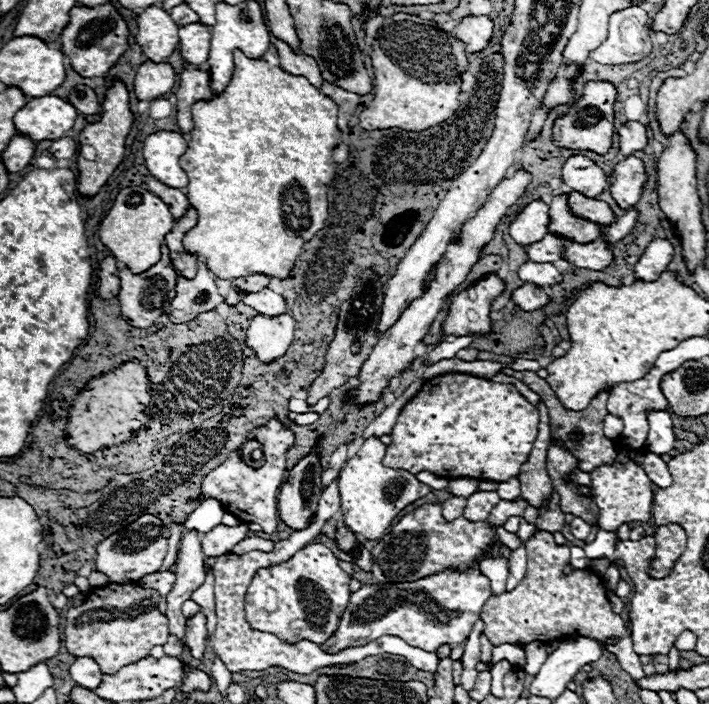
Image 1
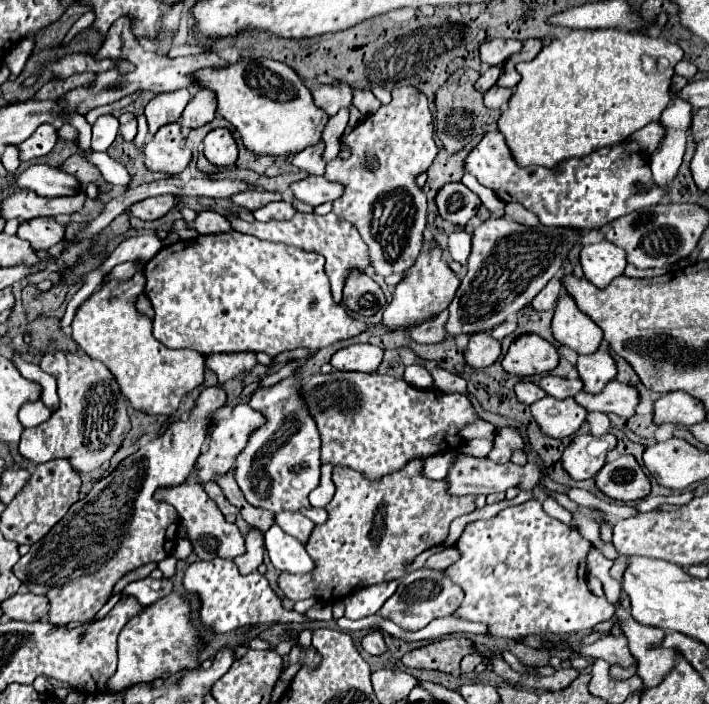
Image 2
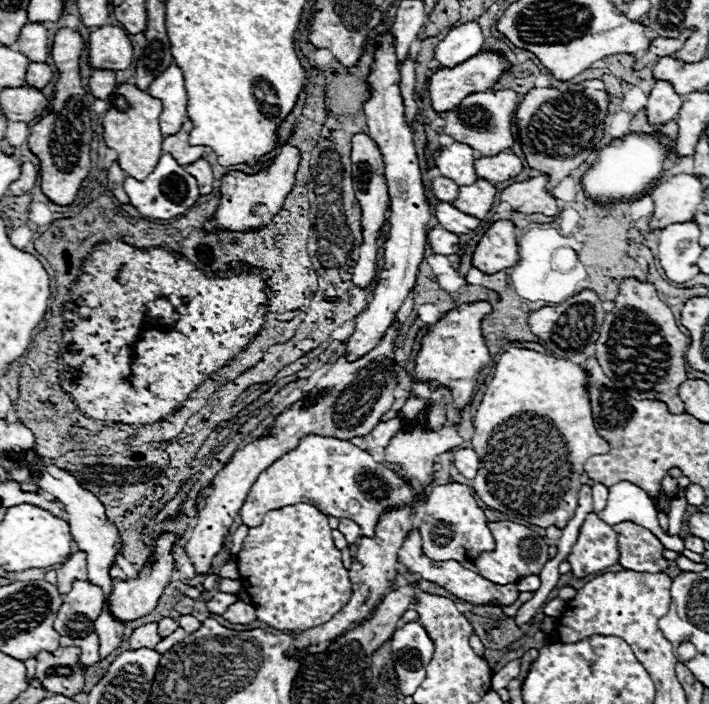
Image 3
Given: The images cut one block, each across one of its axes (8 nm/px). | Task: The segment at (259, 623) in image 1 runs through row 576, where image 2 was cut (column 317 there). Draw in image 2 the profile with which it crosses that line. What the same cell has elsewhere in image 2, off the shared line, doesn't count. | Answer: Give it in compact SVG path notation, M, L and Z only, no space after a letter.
M240 232L198 236L194 240L180 240L172 246L164 246L144 266L148 280L146 296L156 312L154 338L166 348L190 348L204 358L216 352L266 352L276 356L296 348L320 350L350 340L370 328L382 328L382 324L354 320L344 306L332 300L324 262L326 258L316 252L282 242L264 242Z

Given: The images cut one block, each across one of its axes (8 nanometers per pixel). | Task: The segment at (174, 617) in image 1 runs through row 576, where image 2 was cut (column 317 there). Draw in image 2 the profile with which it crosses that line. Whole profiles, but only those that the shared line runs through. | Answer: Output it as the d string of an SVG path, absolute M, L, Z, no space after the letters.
M308 176L304 180L294 182L290 188L298 200L310 206L334 202L342 196L342 186L338 186L338 182L328 182L324 176Z

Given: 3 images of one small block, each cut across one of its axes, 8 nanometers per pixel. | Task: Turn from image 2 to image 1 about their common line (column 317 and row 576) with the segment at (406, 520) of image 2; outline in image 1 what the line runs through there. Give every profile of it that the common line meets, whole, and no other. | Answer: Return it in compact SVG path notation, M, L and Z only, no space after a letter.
M536 532L526 542L526 552L526 578L514 588L514 592L490 596L486 606L482 606L480 618L486 624L484 634L490 638L490 642L494 646L514 642L528 644L534 640L542 640L544 634L550 634L554 638L580 634L598 642L616 638L617 644L609 646L607 650L616 656L622 669L630 674L634 682L643 678L645 673L639 655L633 650L630 630L626 628L622 616L612 612L602 578L590 570L578 570L566 576L562 570L568 564L568 546L558 546L550 532Z

